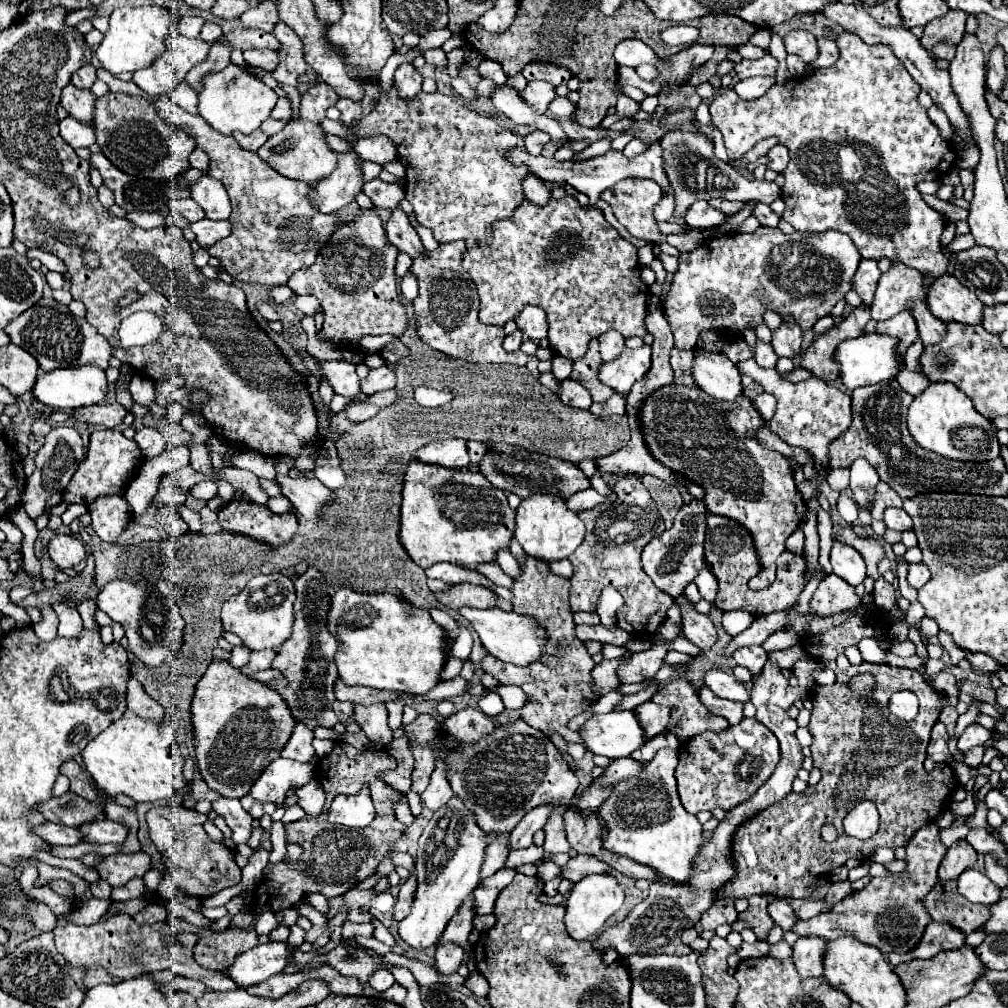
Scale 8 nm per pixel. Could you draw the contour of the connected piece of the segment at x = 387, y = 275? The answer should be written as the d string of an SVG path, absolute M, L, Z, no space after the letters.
M358 208L352 222L340 222L326 246L320 248L316 262L310 268L298 270L288 280L294 294L316 296L324 310L324 328L320 340L354 346L366 334L394 332L400 336L406 330L406 310L400 304L394 264L398 248L388 244L378 210Z

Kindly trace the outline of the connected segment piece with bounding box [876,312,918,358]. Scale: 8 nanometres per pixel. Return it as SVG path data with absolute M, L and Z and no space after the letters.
M900 312L900 314L884 320L884 322L878 322L878 324L876 324L876 332L898 338L896 352L898 352L902 358L904 358L904 354L906 354L906 348L918 338L916 322L912 320L912 316L908 316L908 312Z

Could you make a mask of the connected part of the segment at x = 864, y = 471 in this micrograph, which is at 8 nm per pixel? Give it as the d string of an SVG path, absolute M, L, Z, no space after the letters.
M864 458L854 460L854 464L850 466L850 488L852 488L854 500L860 506L868 508L878 482L880 478L876 476L876 470Z

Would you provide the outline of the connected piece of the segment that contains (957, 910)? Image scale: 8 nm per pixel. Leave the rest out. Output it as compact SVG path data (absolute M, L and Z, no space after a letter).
M938 882L936 888L926 896L924 906L928 908L928 914L936 922L948 922L954 928L962 930L964 934L970 934L978 930L986 920L990 918L988 904L972 904L964 900L956 892L956 882Z

